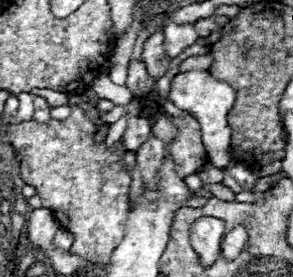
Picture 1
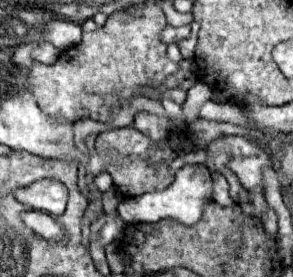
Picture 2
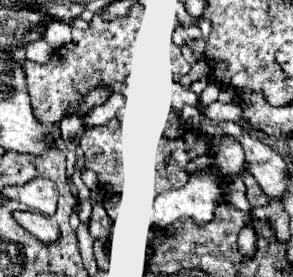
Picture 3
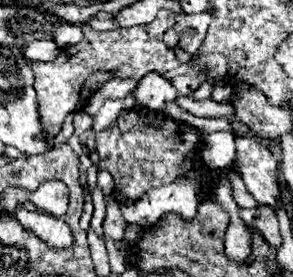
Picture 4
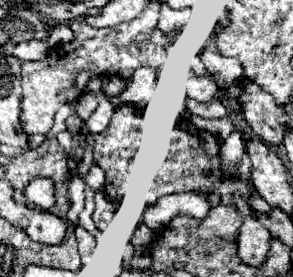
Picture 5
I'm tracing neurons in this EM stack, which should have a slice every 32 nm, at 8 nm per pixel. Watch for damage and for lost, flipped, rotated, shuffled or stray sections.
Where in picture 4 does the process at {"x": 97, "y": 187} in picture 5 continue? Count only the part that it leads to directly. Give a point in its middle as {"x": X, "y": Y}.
{"x": 105, "y": 181}

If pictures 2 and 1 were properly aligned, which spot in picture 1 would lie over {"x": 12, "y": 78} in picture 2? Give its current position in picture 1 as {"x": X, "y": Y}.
{"x": 87, "y": 275}

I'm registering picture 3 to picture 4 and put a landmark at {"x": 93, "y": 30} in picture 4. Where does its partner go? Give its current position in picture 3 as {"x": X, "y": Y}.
{"x": 79, "y": 29}

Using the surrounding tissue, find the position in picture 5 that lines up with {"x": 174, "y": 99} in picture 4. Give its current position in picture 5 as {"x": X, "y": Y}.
{"x": 191, "y": 105}

